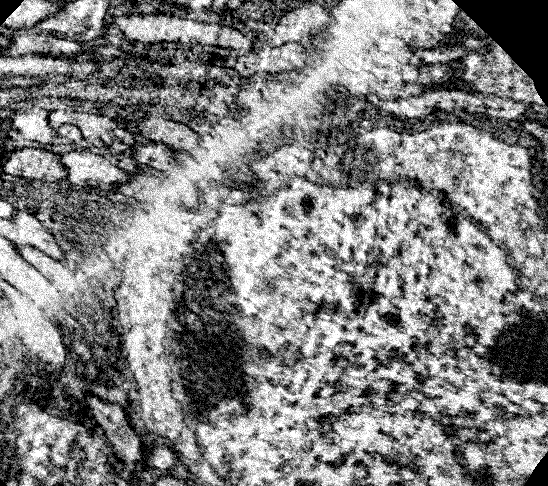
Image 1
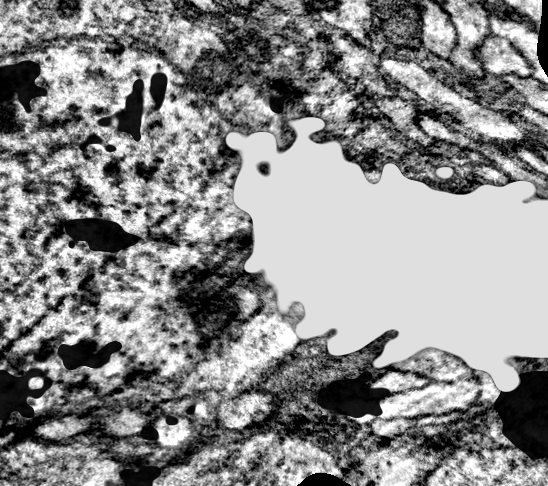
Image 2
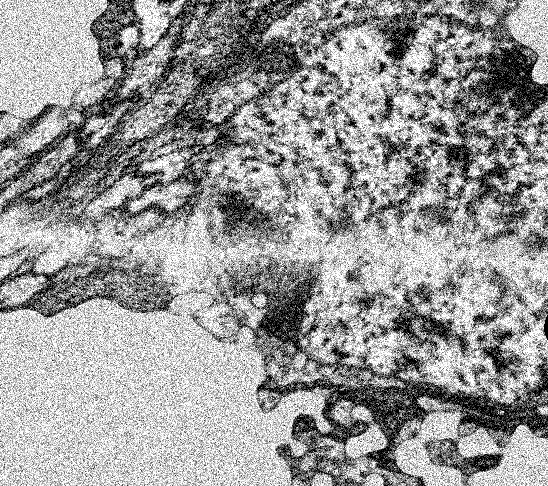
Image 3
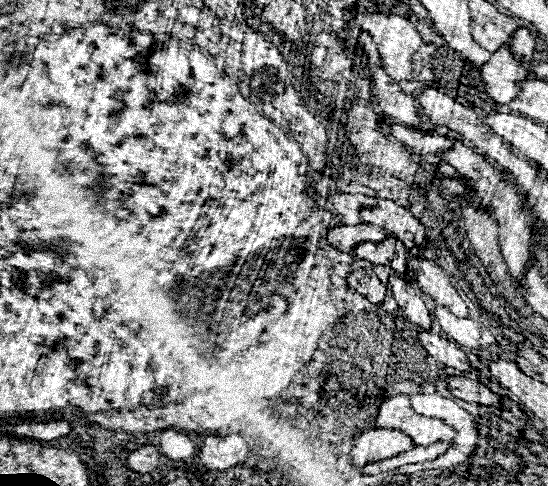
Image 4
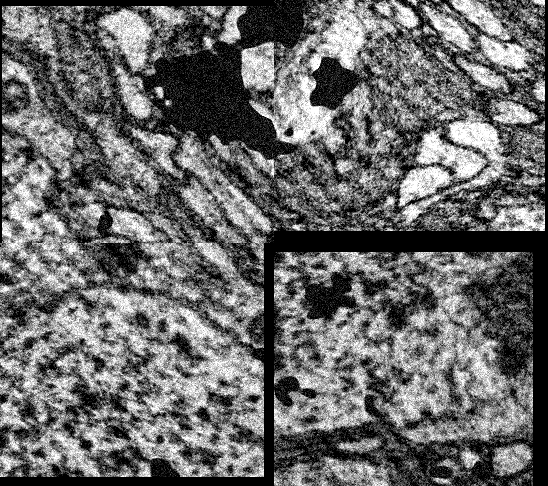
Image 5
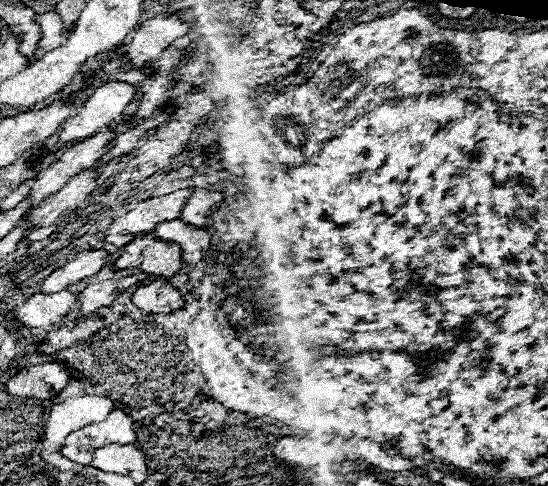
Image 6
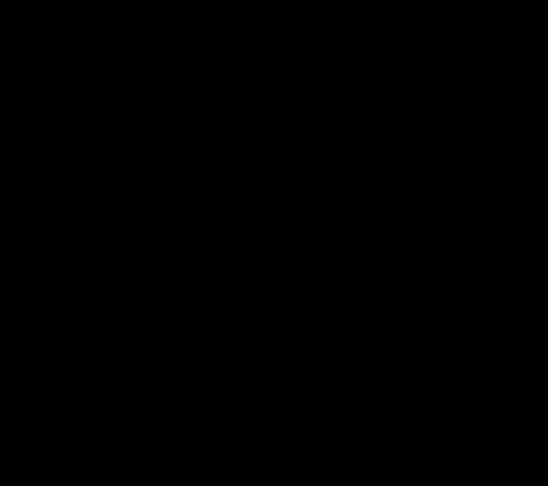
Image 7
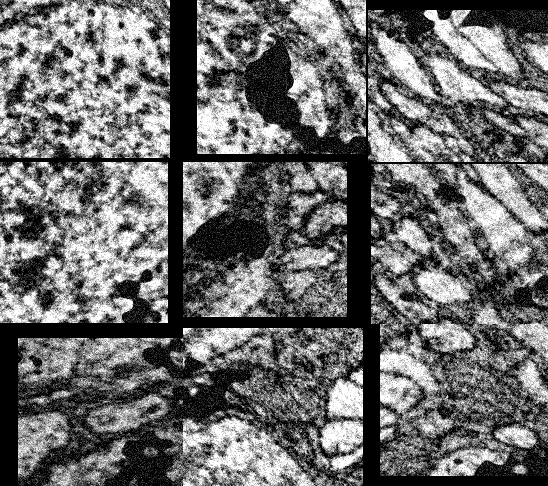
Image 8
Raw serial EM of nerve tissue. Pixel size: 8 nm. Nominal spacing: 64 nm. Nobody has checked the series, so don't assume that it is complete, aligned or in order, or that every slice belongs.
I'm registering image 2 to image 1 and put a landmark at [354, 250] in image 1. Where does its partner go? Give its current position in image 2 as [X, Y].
[177, 149]

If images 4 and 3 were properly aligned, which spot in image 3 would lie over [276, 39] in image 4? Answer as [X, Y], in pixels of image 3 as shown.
[272, 11]

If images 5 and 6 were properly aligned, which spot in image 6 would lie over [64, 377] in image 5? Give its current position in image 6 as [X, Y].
[484, 199]

